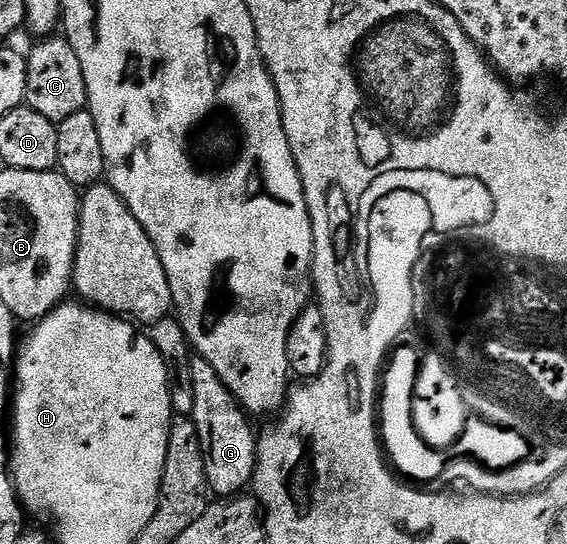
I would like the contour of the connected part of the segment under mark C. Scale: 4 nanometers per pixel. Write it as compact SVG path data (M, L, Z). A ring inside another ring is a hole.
M43 39L31 52L28 52L30 74L26 91L28 107L55 122L64 121L72 114L83 111L90 98L90 92L86 88L84 66L76 50L71 46L69 39L58 39Z

